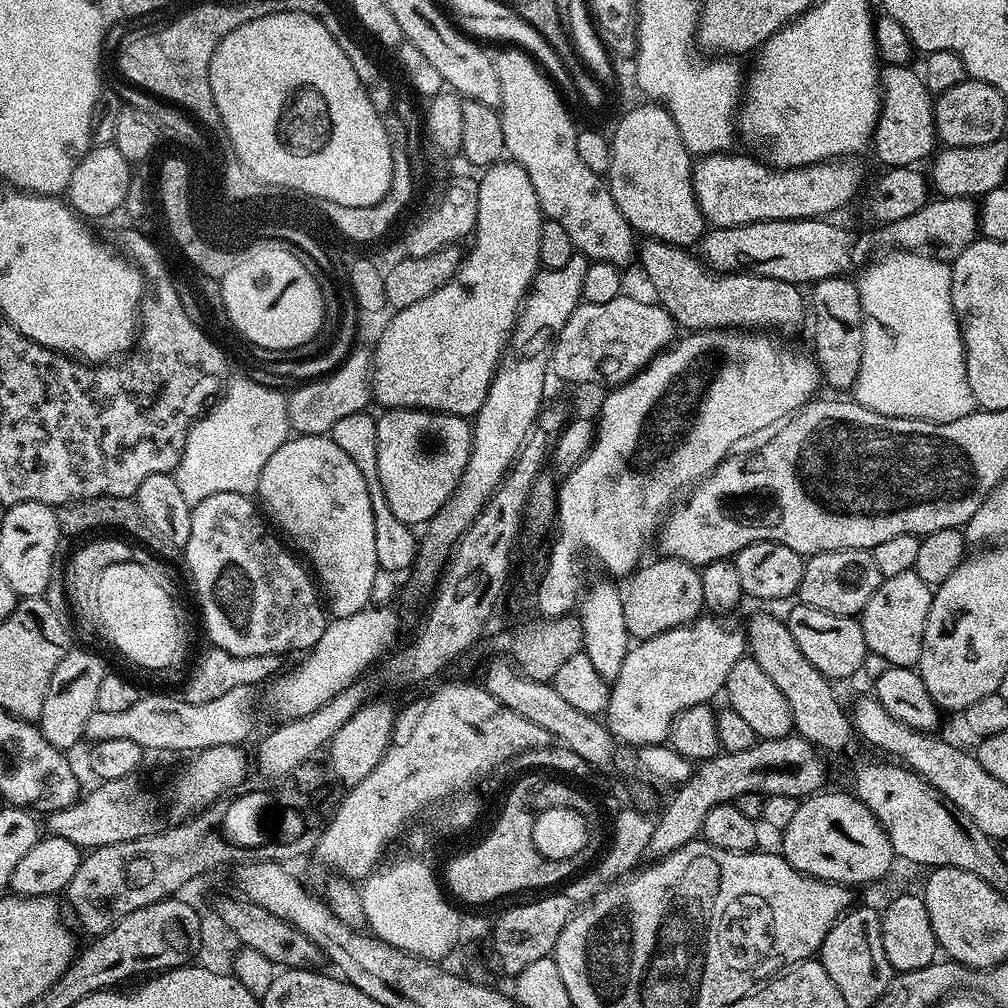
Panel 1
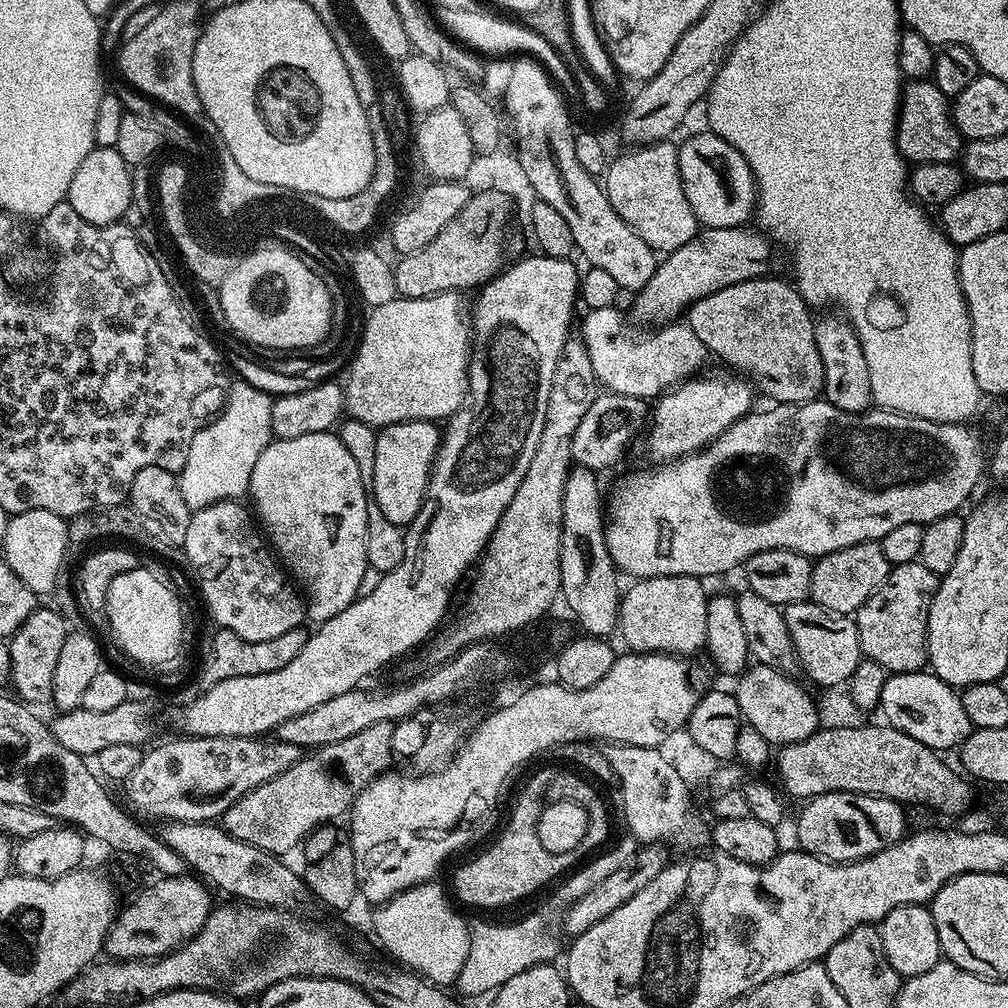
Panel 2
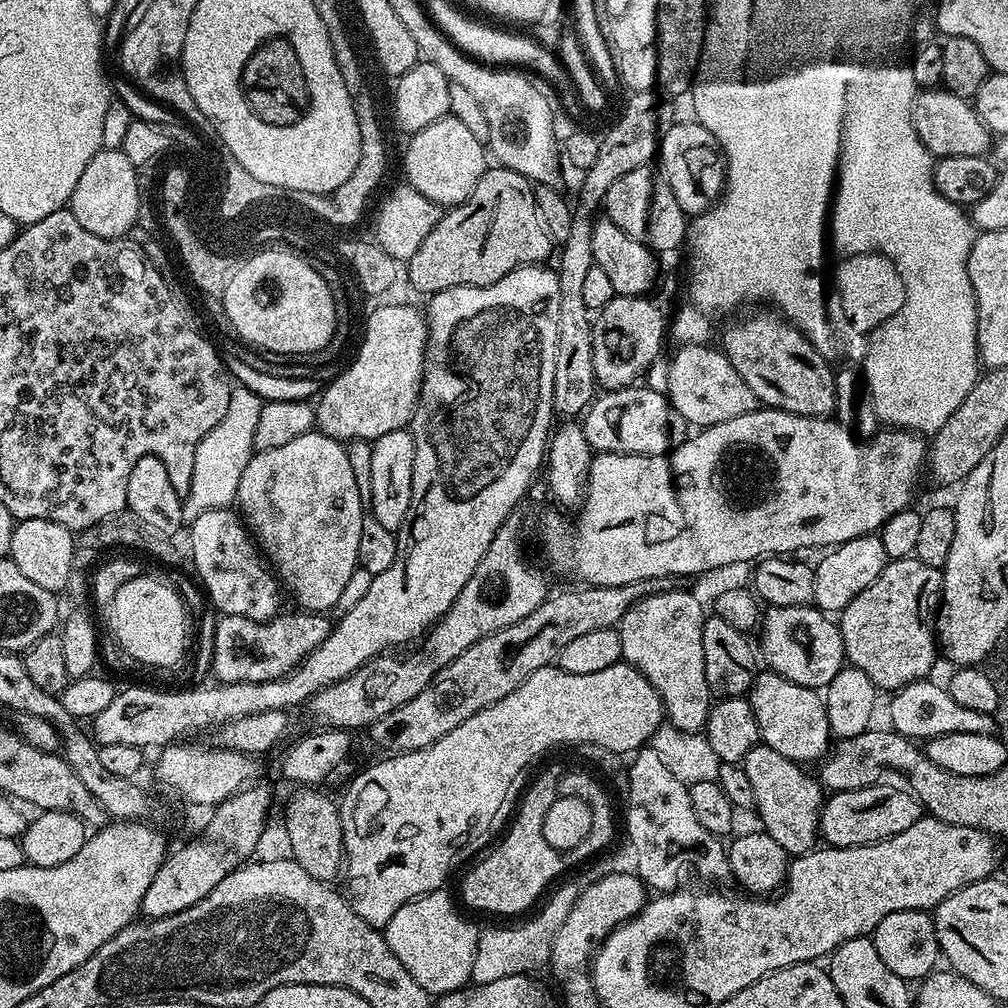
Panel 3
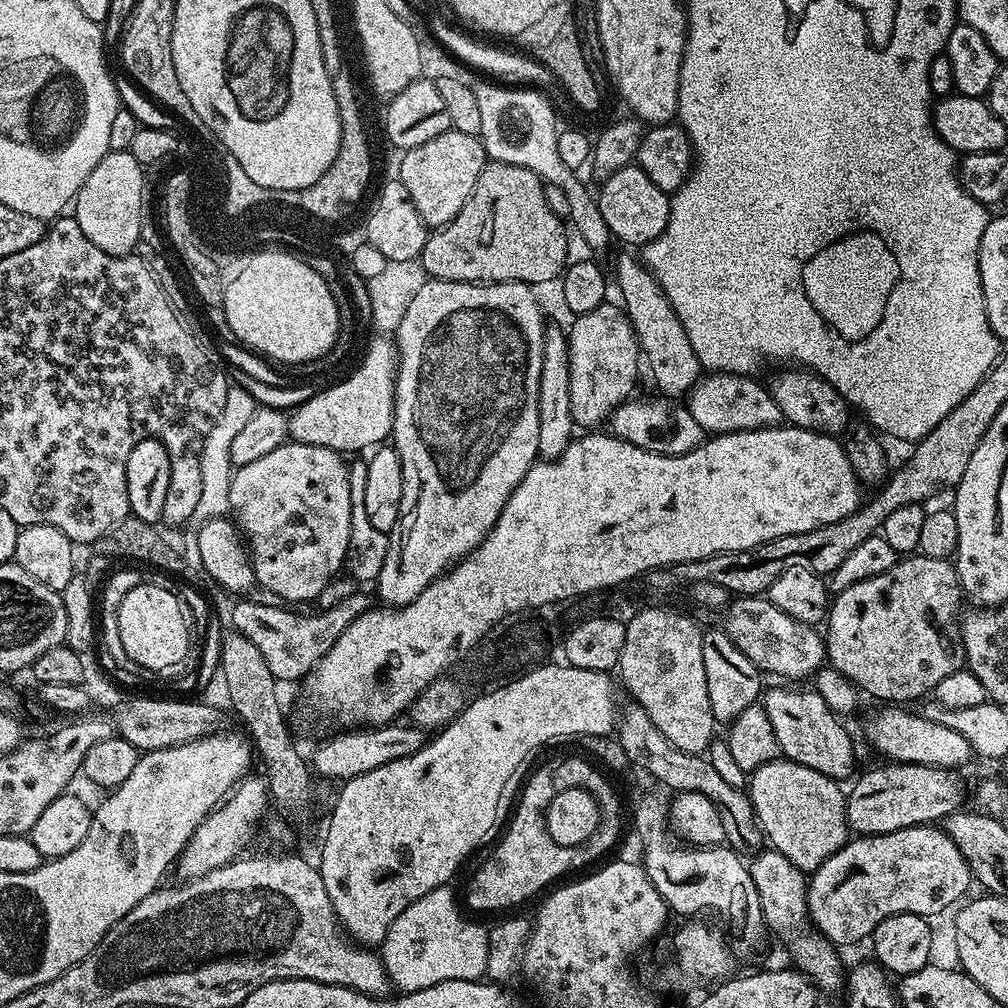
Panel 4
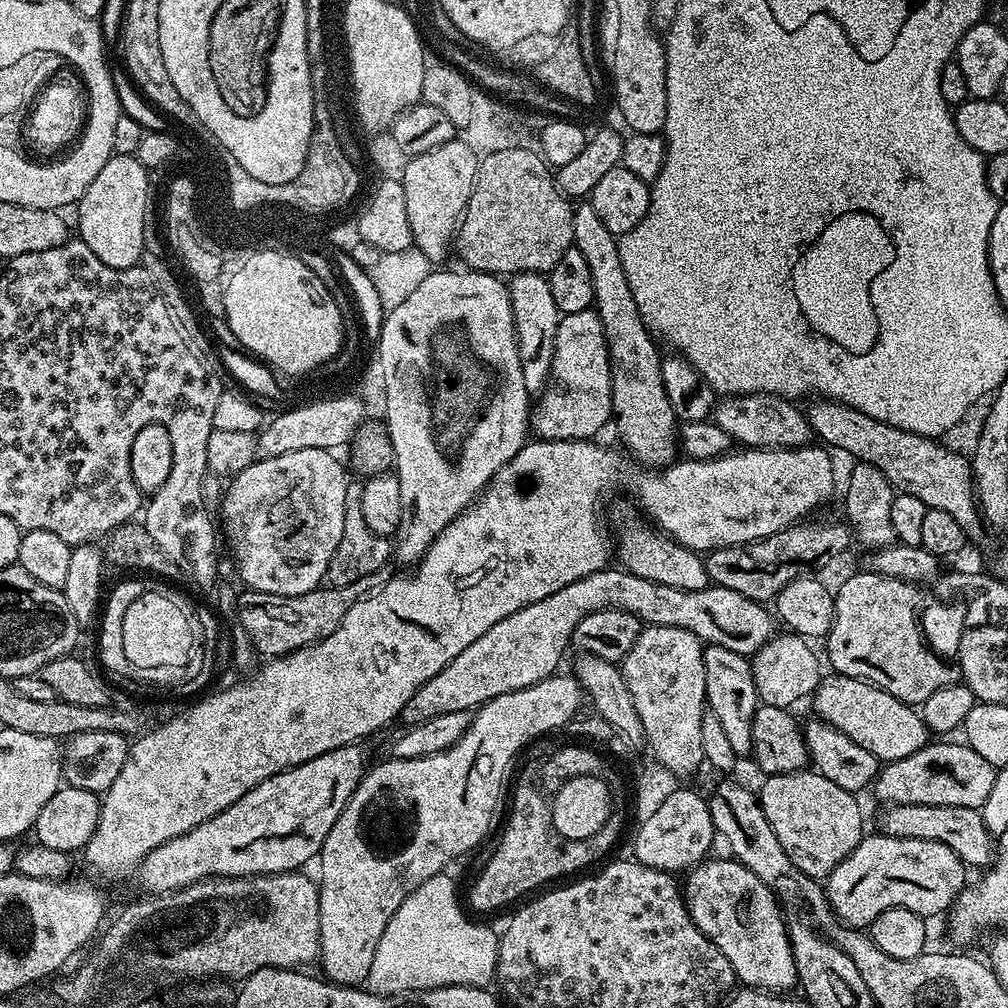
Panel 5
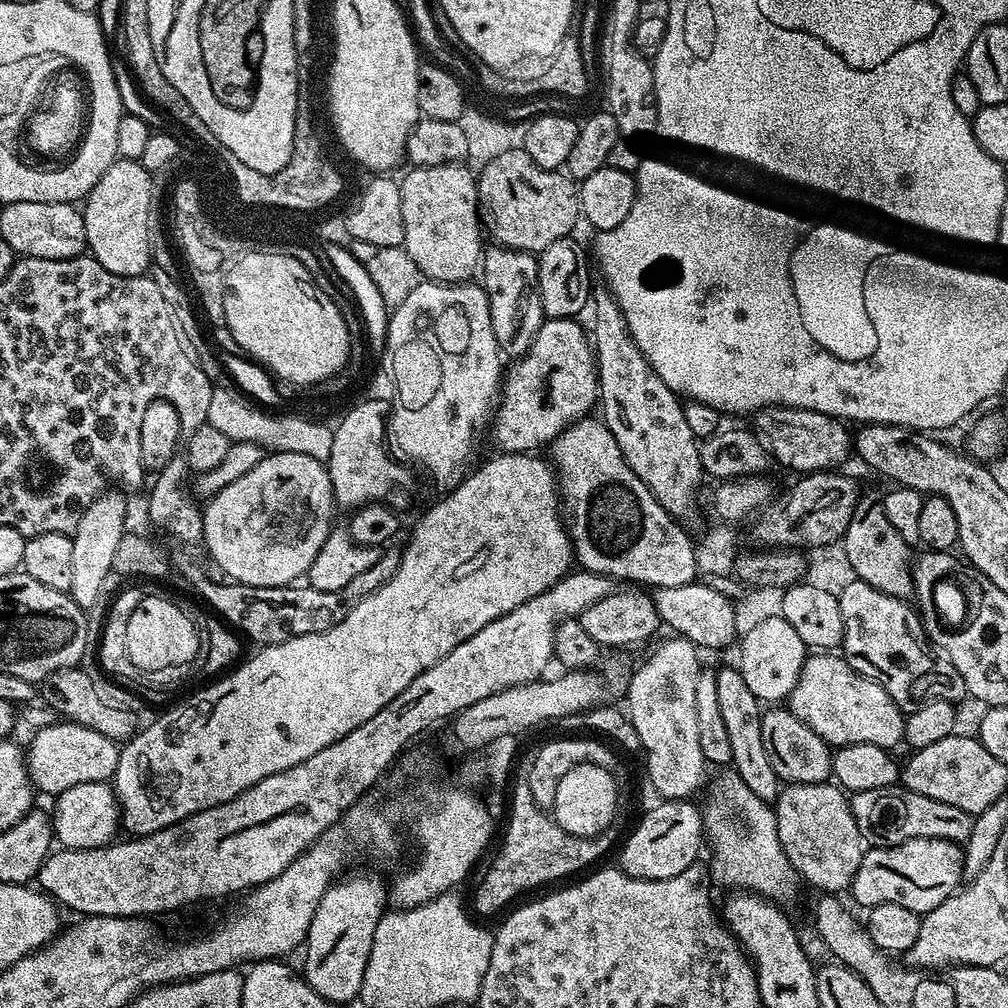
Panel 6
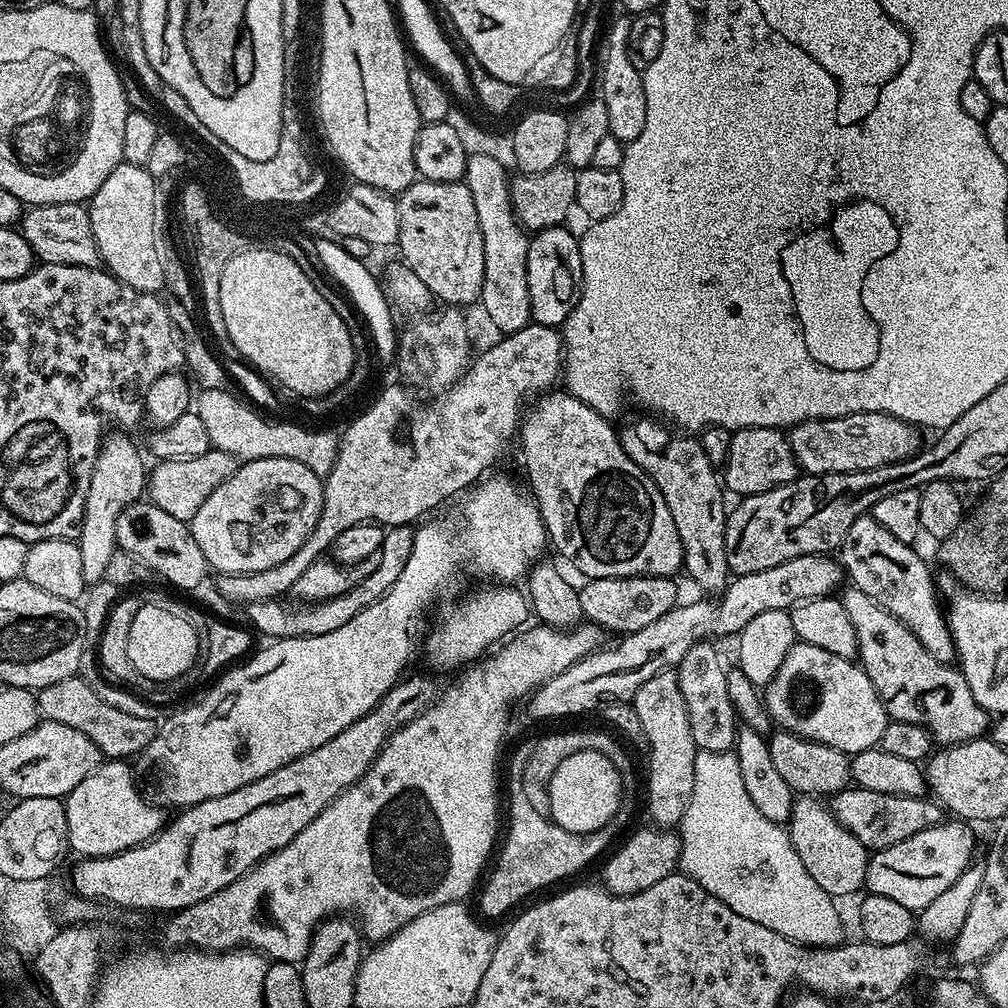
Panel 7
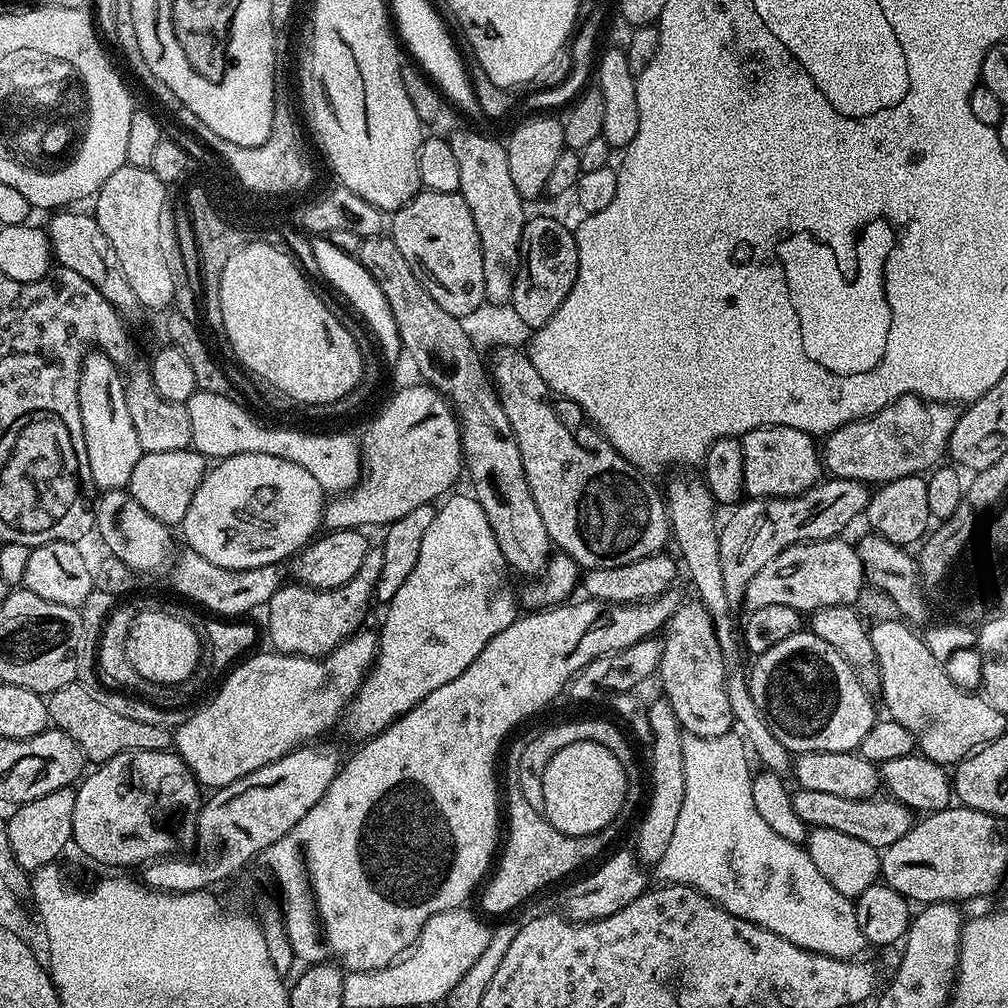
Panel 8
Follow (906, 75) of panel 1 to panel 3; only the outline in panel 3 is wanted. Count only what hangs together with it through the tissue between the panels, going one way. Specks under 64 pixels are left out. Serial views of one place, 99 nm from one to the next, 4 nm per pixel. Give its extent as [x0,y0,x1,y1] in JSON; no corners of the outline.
[912,86,994,158]

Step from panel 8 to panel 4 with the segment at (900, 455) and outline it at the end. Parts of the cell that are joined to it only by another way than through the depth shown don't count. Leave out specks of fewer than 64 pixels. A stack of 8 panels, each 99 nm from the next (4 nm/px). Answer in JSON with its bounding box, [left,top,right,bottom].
[686,372,782,433]

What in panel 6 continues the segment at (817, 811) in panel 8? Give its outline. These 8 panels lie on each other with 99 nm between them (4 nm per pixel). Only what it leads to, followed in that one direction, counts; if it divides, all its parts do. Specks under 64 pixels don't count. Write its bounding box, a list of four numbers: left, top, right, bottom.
[848,786,973,848]

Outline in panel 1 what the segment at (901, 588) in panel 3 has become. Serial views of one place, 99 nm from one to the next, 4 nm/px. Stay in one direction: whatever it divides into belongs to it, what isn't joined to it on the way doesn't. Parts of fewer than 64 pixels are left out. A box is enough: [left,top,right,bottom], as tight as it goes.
[858,570,933,668]

